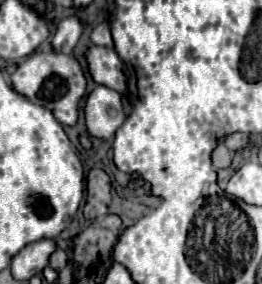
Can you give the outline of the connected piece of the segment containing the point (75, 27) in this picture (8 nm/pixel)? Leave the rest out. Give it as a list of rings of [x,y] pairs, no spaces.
[[[66,17],[58,23],[58,29],[56,29],[54,39],[52,39],[52,49],[70,55],[74,45],[78,43],[80,35],[82,35],[80,19],[78,17]]]

